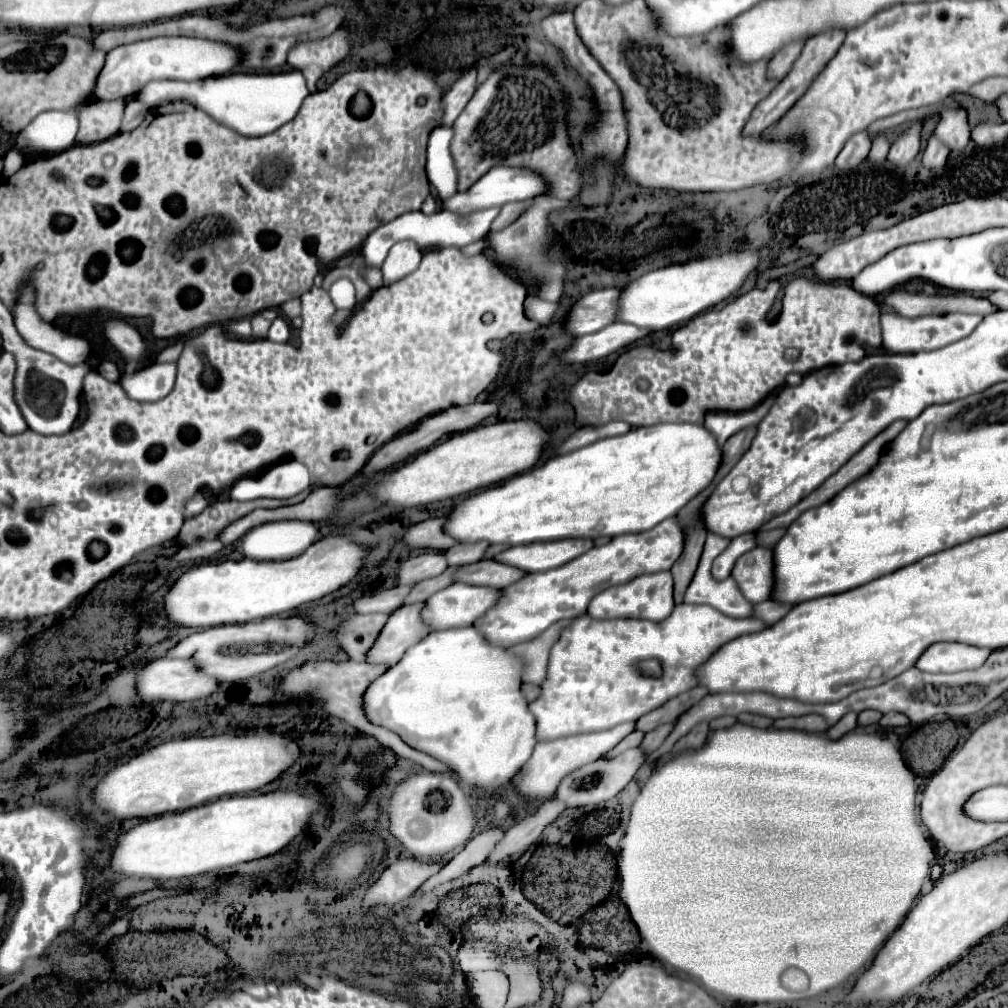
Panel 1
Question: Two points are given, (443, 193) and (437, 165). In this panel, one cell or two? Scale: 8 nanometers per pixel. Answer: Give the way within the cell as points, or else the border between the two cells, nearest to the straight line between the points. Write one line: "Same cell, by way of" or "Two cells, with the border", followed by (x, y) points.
Same cell, by way of (443, 179)

